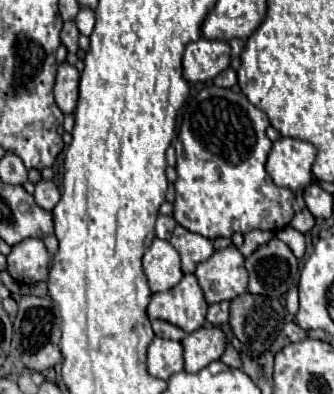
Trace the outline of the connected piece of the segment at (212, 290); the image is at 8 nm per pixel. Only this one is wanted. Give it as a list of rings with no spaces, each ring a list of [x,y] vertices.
[[[229,246],[225,250],[217,250],[207,262],[201,262],[195,270],[195,276],[199,280],[199,286],[205,294],[205,300],[209,304],[215,304],[215,302],[231,302],[233,298],[241,296],[247,292],[247,282],[249,282],[249,276],[247,276],[247,270],[245,270],[245,258],[241,256],[241,252],[235,248],[235,246]]]

